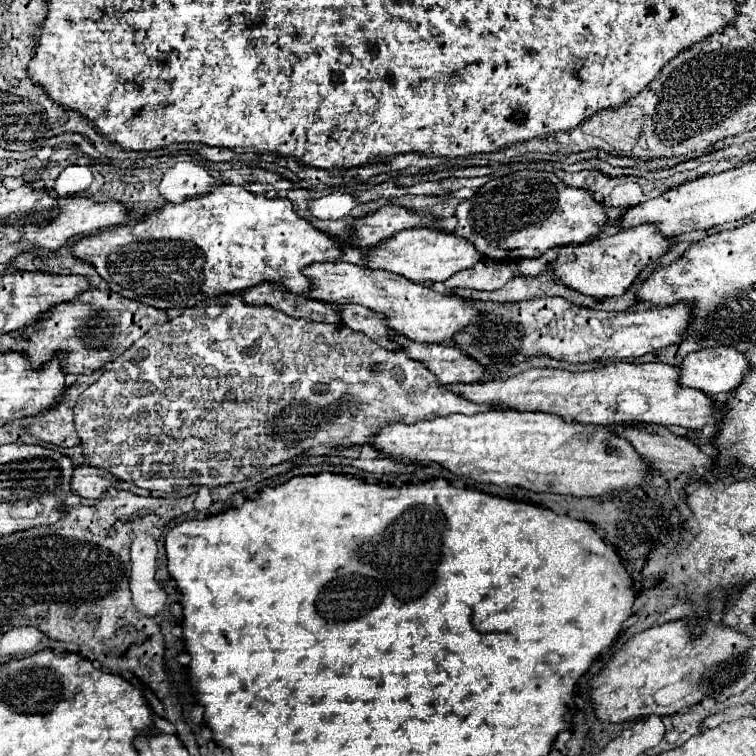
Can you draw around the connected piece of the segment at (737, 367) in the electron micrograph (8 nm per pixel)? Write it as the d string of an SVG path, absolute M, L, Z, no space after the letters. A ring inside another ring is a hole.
M716 346L716 348L704 348L698 352L690 352L684 362L678 366L680 376L678 376L678 384L684 388L696 388L708 396L720 394L720 392L732 392L742 378L748 374L748 358L746 354L740 354L736 348L724 348L724 346Z

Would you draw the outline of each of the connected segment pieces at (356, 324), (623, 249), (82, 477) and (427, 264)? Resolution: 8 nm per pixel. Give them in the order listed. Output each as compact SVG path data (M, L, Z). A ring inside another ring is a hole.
M344 304L344 306L336 306L336 312L340 314L342 324L348 326L350 330L366 334L370 340L374 340L382 348L400 350L396 348L396 344L392 344L392 340L388 340L388 328L384 320L380 320L380 316L376 316L372 310L358 304Z
M642 224L636 228L622 230L608 238L596 238L582 246L560 248L558 258L550 264L550 270L556 274L556 280L566 288L602 300L602 298L622 296L628 290L628 286L636 280L638 272L646 264L658 260L664 252L668 252L670 246L672 242L668 238L662 238L654 224L652 226Z
M76 466L70 488L82 498L100 498L106 492L106 488L116 484L116 478L110 472L104 472L104 468L100 470L92 466Z
M412 228L412 230L398 232L392 238L372 246L366 252L364 264L368 268L400 274L410 282L426 284L426 282L448 280L452 274L470 268L478 260L482 260L482 256L476 256L476 250L472 250L472 244L466 244L466 240L460 240L460 236L452 236L432 228Z

